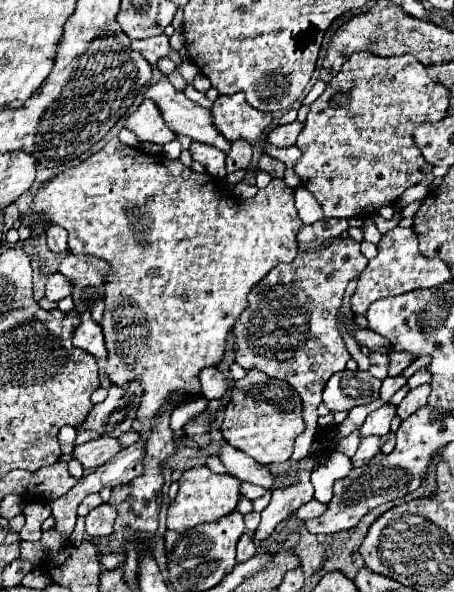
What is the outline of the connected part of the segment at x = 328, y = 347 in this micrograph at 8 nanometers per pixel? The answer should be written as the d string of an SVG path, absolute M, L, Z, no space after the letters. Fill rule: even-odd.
M335 238L329 246L317 248L315 252L301 252L301 248L297 248L297 256L291 264L279 264L277 268L273 268L261 282L257 282L247 298L247 308L245 312L241 312L241 316L237 318L237 322L233 324L233 340L235 340L235 362L239 366L243 366L245 370L257 368L261 372L265 372L271 378L289 382L301 396L303 400L303 416L305 416L305 432L295 440L293 446L293 454L291 460L287 462L287 466L295 466L299 460L309 456L309 448L317 436L317 406L321 404L321 390L325 386L325 380L329 380L329 376L333 376L335 372L345 370L347 360L351 358L345 342L339 334L337 322L335 322L335 314L337 308L341 306L343 300L343 292L347 288L347 282L355 276L359 276L367 266L365 256L359 252L359 242L353 238Z

